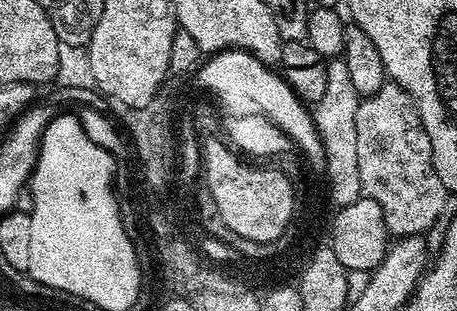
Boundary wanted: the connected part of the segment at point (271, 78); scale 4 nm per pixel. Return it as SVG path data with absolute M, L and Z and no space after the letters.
M223 50L213 56L207 57L197 67L196 80L210 94L215 94L222 101L227 115L260 116L267 118L276 128L288 137L307 148L310 158L320 160L322 141L314 123L313 113L308 109L307 103L302 102L292 92L292 88L282 78L277 69L265 66L259 58L244 50Z

